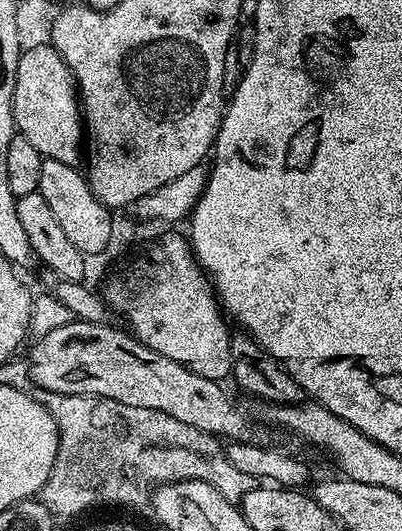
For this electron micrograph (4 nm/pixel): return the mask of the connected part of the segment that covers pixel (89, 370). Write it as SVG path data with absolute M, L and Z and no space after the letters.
M71 320L41 335L28 357L31 383L48 392L95 394L98 398L120 400L120 404L132 404L132 408L168 412L168 416L176 416L176 420L192 424L192 428L200 428L219 440L271 445L271 431L265 425L254 426L221 381L200 376L184 368L184 364L160 356L160 352L148 348L133 334L112 325Z

